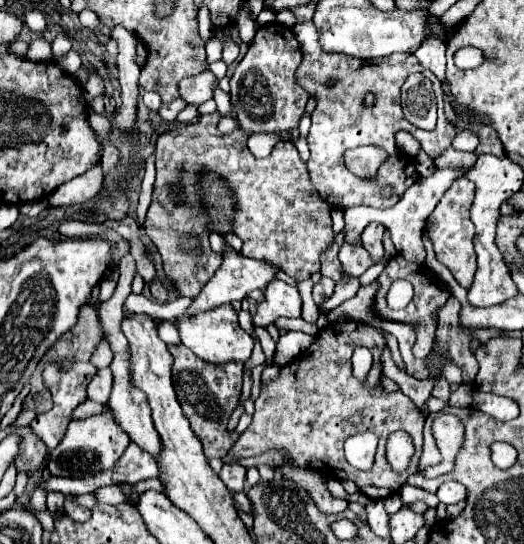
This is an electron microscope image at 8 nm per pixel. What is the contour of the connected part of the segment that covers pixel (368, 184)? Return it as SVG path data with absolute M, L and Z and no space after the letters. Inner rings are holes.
M313 20L309 22L299 22L295 24L293 28L299 44L301 44L301 52L303 52L303 60L301 60L301 66L297 68L297 84L307 90L307 94L311 98L315 98L317 106L311 114L311 130L309 130L309 136L307 136L307 144L309 144L309 150L311 150L311 158L307 162L307 168L311 170L311 182L315 186L315 190L319 192L319 196L335 206L335 208L351 208L351 206L393 206L389 204L391 200L399 200L401 194L405 194L405 190L415 182L415 160L413 158L407 158L403 152L399 152L397 144L395 144L395 136L400 130L409 132L411 136L421 142L421 148L429 158L432 158L437 168L470 168L472 167L477 156L475 154L469 154L469 152L460 151L446 151L447 146L451 146L453 139L455 138L455 128L448 121L444 112L444 100L443 90L441 89L441 82L435 77L431 77L432 88L437 100L437 124L433 131L425 131L417 128L407 122L401 112L401 106L399 106L399 88L403 86L403 82L407 80L409 74L413 72L425 72L425 68L419 64L419 60L413 56L413 54L391 54L387 58L369 58L369 60L361 60L361 58L353 58L353 56L347 56L347 54L333 54L333 52L325 52L321 50L321 44L317 42L317 28L313 26ZM329 80L335 80L337 84L335 86L327 86ZM367 92L373 92L375 96L375 102L371 106L365 106L363 100L361 100L361 94L367 94ZM363 144L375 144L379 148L385 148L391 156L383 162L379 167L378 174L375 178L357 178L355 174L351 174L349 170L345 170L345 164L343 164L343 150L349 150L349 148L357 148L357 146L363 146ZM386 186L393 186L393 196L387 198L387 200L381 200L380 190Z

